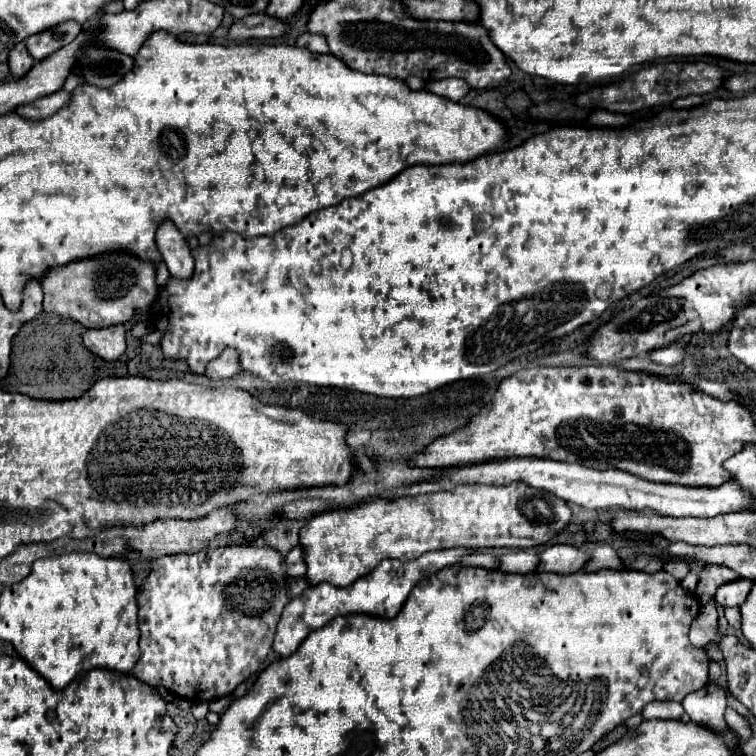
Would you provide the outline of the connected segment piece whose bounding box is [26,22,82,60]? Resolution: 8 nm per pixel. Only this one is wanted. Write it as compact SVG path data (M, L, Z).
M64 22L64 24L50 28L50 30L44 30L40 34L30 36L26 40L26 46L28 46L28 52L36 60L44 60L46 56L50 56L56 50L70 44L80 32L82 32L82 26L78 26L76 22Z

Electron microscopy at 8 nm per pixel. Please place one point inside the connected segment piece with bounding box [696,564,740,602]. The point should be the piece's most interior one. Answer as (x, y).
(712, 576)

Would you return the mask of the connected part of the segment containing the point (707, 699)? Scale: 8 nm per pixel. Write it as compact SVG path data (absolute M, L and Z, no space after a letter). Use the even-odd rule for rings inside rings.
M706 684L700 690L690 692L682 700L682 704L684 704L686 714L692 720L696 720L698 724L706 724L710 728L716 728L716 730L726 730L724 734L726 734L728 744L736 742L734 732L724 722L724 712L726 712L726 706L728 706L724 688L720 688L718 684Z

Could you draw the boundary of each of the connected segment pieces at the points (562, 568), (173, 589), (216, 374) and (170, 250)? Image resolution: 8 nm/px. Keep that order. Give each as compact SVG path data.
M554 544L538 554L540 564L536 572L556 572L556 574L574 574L584 570L590 562L590 552L574 544Z
M254 544L202 550L196 554L168 554L152 560L150 574L140 586L136 600L142 654L132 674L150 686L164 686L192 704L210 702L232 694L268 656L276 622L290 602L286 562L278 550Z
M232 348L224 350L224 354L218 356L214 362L210 362L206 368L206 374L212 378L228 378L228 376L234 376L238 372L240 372L238 354Z
M162 220L156 230L156 248L174 278L188 278L194 270L190 246L172 220Z

